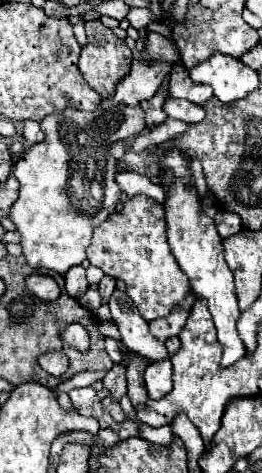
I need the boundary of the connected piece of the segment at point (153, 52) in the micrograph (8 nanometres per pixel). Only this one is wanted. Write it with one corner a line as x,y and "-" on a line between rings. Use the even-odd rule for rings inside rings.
149,33
143,57
153,59
153,61
165,61
165,63
171,63
171,65
181,61
179,49
167,37
163,37
159,33

